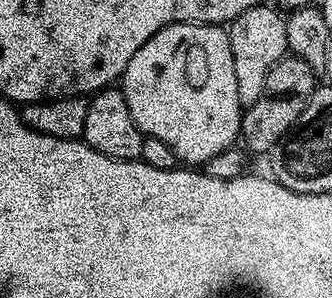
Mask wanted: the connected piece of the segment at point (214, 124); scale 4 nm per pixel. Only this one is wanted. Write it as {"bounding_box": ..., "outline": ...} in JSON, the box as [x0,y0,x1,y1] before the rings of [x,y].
{"bounding_box":[119,23,243,167],"outline":[[[182,23],[179,25],[168,25],[159,30],[135,55],[131,55],[131,63],[127,63],[125,72],[119,78],[119,88],[121,94],[127,99],[127,111],[131,111],[131,119],[140,127],[142,134],[155,139],[163,139],[171,151],[175,151],[178,162],[184,163],[189,167],[204,166],[206,161],[219,155],[219,151],[234,148],[241,132],[241,115],[243,107],[239,103],[239,87],[235,87],[235,63],[231,63],[231,47],[229,46],[228,32],[220,25],[198,25],[196,23]]]}

